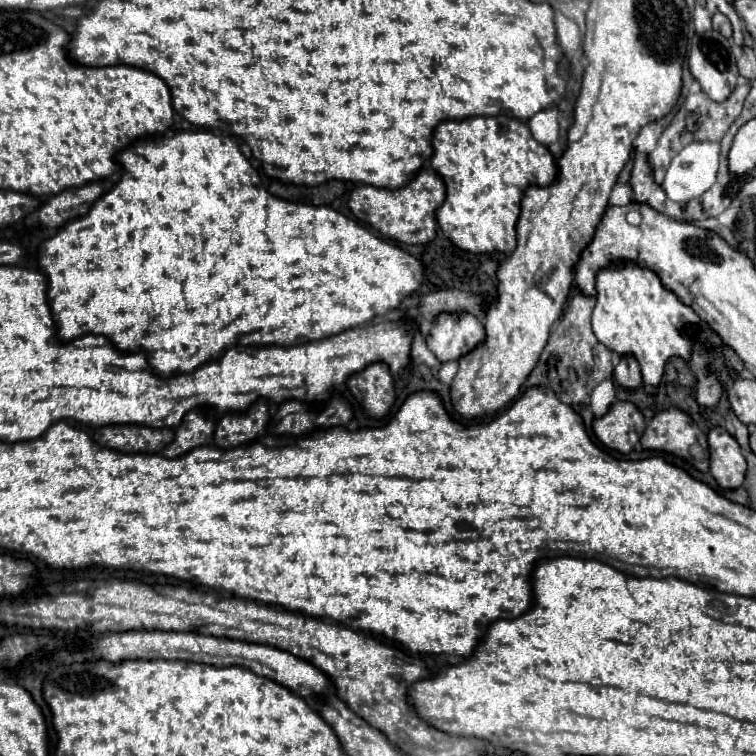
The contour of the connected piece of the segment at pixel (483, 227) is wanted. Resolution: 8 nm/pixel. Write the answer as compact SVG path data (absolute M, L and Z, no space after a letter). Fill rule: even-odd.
M473 116L465 120L445 120L433 132L431 164L447 186L447 198L437 208L437 224L443 234L461 250L473 254L515 250L517 220L521 214L521 198L529 186L549 186L557 180L559 168L549 148L539 144L529 126L509 116Z

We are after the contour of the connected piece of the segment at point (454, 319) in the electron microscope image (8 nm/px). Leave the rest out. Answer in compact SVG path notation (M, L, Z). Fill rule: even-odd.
M439 314L437 324L427 336L427 346L439 358L439 362L459 360L483 342L483 322L471 314Z

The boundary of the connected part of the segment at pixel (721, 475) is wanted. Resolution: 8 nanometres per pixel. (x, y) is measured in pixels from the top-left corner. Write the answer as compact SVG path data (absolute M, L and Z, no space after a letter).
M725 428L709 432L709 472L723 490L737 490L743 484L747 462L739 450L737 440Z

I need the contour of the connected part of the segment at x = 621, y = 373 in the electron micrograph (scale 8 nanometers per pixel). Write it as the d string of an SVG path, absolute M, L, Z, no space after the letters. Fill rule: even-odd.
M621 356L621 364L615 368L615 382L625 390L637 390L641 386L641 372L635 358Z

